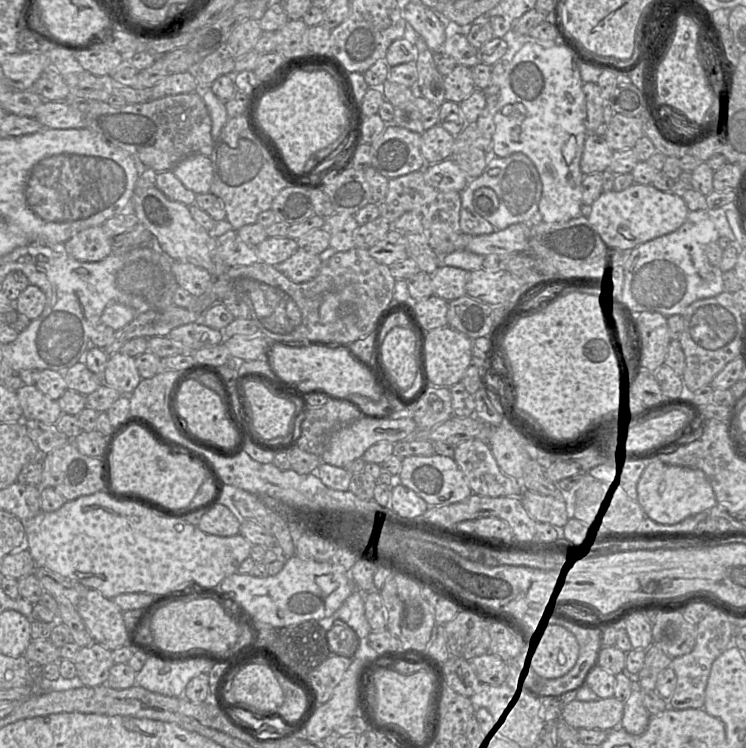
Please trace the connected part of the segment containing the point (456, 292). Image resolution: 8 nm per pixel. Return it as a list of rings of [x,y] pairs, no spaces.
[[[440,265],[431,275],[433,294],[448,302],[466,295],[468,273],[457,267]]]

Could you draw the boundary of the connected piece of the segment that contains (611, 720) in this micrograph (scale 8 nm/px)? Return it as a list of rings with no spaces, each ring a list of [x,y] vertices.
[[[612,697],[608,699],[598,699],[596,701],[582,702],[573,700],[562,707],[560,718],[565,723],[576,730],[585,728],[590,730],[601,730],[609,732],[618,727],[624,713],[624,702]]]

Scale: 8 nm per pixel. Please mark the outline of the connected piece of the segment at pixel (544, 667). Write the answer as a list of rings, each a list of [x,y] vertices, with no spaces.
[[[564,627],[541,630],[534,648],[537,672],[545,679],[566,675],[576,664],[579,644],[573,633]]]

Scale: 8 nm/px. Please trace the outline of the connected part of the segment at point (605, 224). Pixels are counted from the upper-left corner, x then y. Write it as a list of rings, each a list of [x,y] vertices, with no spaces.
[[[634,183],[622,191],[602,192],[601,195],[581,214],[589,220],[595,231],[610,249],[629,252],[650,240],[677,230],[686,220],[689,210],[682,197],[662,192],[650,185]]]

